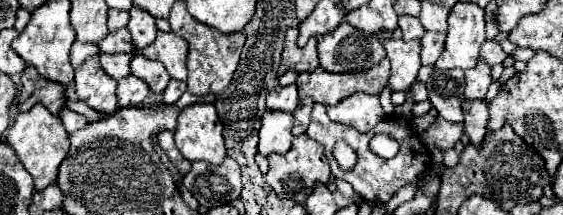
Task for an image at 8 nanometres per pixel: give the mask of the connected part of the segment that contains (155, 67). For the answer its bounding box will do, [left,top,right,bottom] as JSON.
[131,53,169,93]

